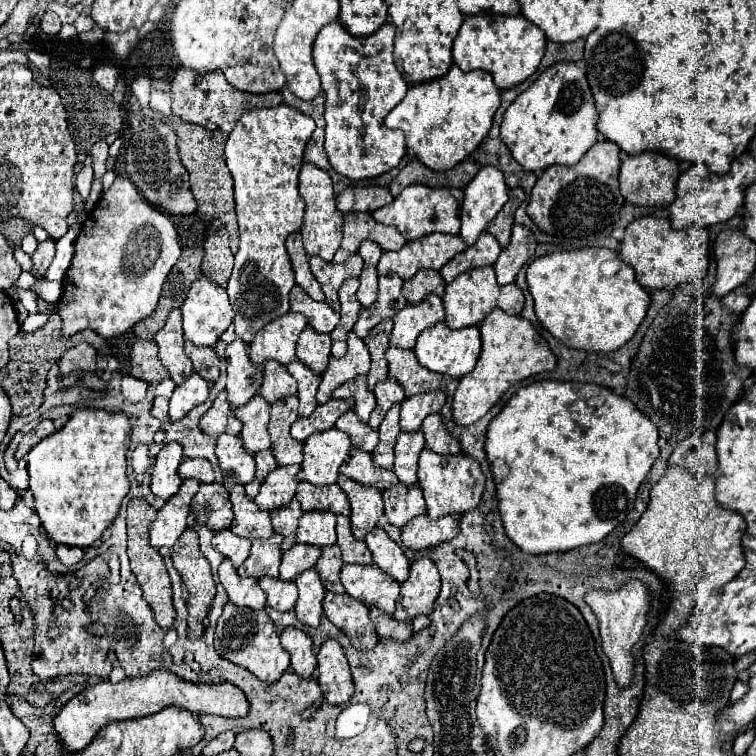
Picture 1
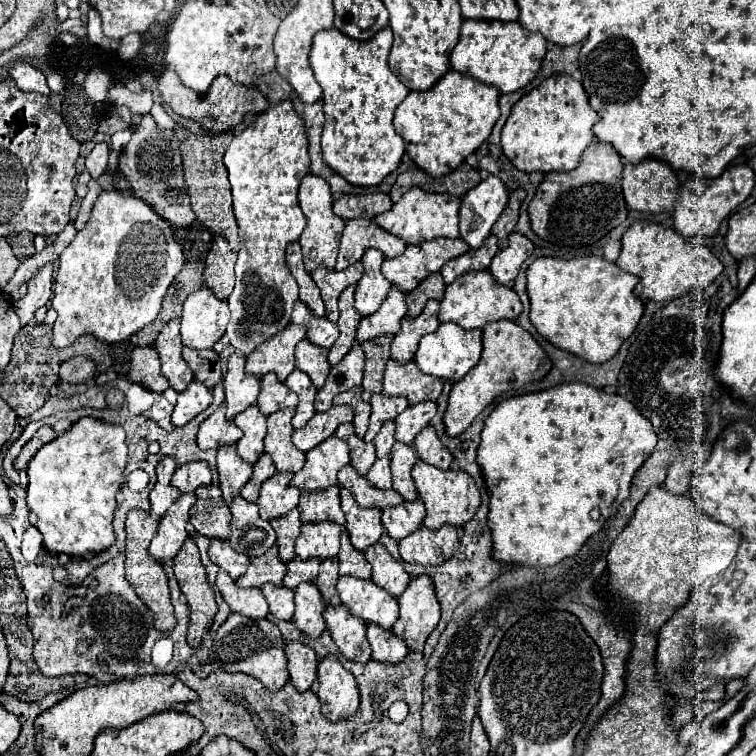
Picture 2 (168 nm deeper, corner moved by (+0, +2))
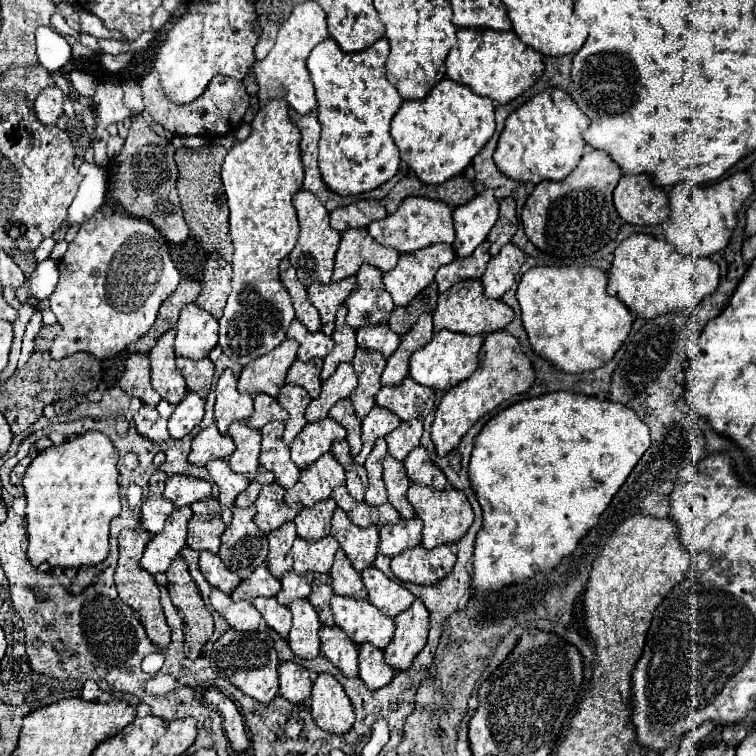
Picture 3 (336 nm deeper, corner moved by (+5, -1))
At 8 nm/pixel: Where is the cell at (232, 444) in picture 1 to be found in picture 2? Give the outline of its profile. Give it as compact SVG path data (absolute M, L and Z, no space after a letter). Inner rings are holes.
M223 445L217 451L217 473L223 499L229 505L231 499L241 491L241 487L251 479L253 465L239 457L235 445Z

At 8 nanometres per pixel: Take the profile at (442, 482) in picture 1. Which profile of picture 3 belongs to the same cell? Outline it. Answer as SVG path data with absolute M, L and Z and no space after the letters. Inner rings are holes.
M412 484L408 488L408 500L416 512L416 516L424 522L424 530L422 530L422 546L432 550L440 544L454 544L458 542L470 528L470 524L474 522L474 512L472 506L468 504L468 498L454 488L446 488L442 492L422 486L422 484Z

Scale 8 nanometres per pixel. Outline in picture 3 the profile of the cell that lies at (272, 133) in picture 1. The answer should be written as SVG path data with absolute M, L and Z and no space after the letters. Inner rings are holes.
M268 100L252 120L252 134L244 142L236 142L222 164L234 246L234 280L224 316L220 318L218 346L240 366L282 344L290 322L296 318L290 296L280 284L278 264L292 252L300 234L292 196L302 188L302 180L300 130L288 118L286 100Z

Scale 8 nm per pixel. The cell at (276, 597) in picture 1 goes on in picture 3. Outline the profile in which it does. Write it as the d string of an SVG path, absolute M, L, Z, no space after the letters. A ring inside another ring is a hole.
M254 598L252 600L254 608L262 614L264 622L274 630L278 632L280 638L288 638L288 632L292 628L292 614L288 608L280 606L276 602L276 598Z

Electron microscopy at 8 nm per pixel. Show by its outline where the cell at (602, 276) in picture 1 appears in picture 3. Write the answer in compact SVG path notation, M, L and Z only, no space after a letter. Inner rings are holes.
M536 266L522 274L516 298L522 308L522 324L532 350L556 370L580 374L590 372L614 358L628 338L634 316L606 292L608 278L600 268Z

